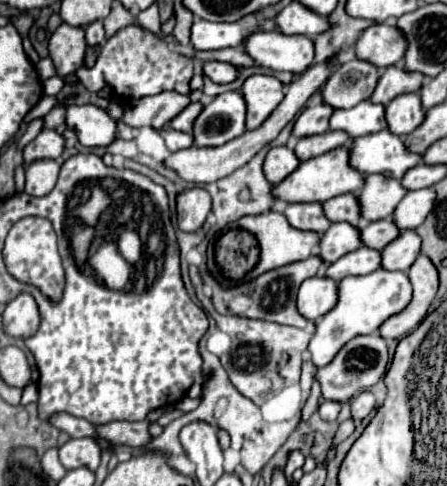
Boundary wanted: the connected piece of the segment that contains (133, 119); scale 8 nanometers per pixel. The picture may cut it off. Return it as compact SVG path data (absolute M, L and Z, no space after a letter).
M163 91L161 95L137 99L137 103L123 101L123 121L131 127L165 129L169 121L175 119L189 103L189 97L177 95L177 91Z

